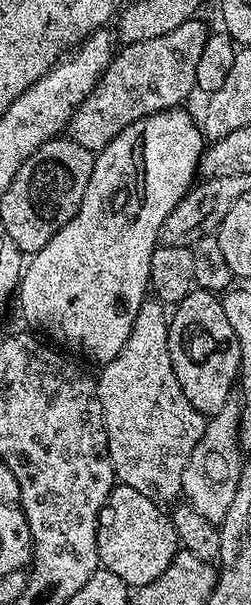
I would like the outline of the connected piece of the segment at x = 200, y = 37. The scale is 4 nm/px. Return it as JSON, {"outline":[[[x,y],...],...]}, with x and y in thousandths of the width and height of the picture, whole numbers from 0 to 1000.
{"outline":[[[773,31],[733,35],[697,51],[665,51],[665,58],[470,79],[382,144],[283,190],[267,208],[275,231],[315,236],[315,243],[394,250],[426,243],[490,210],[653,180],[733,175],[753,152],[785,145],[781,112],[837,56],[801,31]]]}

